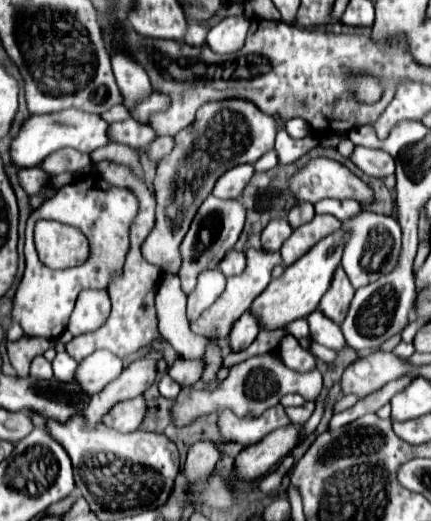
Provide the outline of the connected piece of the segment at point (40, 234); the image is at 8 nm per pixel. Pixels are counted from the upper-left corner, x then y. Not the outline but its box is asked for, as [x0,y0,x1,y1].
[35,221,91,269]

